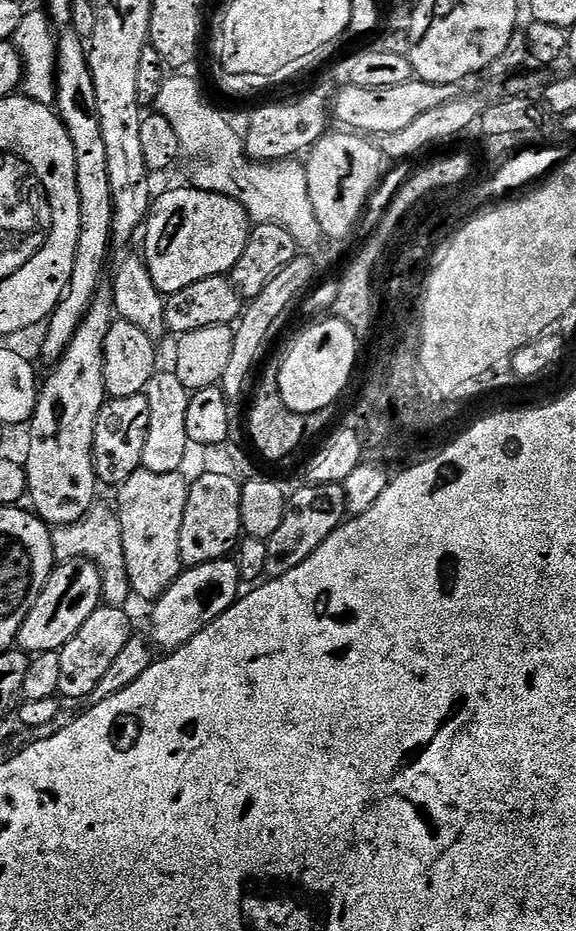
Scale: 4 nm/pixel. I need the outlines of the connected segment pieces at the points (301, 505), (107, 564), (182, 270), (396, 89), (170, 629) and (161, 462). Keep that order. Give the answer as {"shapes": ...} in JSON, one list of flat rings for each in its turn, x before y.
{"shapes":[[[313,484,308,488,300,488,290,496,290,503,286,510,286,518,282,518,282,526,274,530,274,534,267,540,268,544,268,567,269,577,290,574,294,566,306,562,330,534,344,523,348,516,348,503,344,493,343,484]],[[92,507,87,514,73,524,61,524,51,529,52,554,57,561,93,560,104,575,103,603,108,606,127,605,128,596,133,595,128,581,126,554,122,544,122,526,119,515,108,508]],[[191,186,172,188,155,197,143,229,142,259,154,278,154,286,165,294,186,290,202,278,231,273,232,267,246,250,250,221,246,210,230,198,203,192]],[[415,78,402,82,402,86,354,86,345,83,345,88,336,92,336,97,330,100,330,116,336,120,341,129,351,130,357,134,367,134,372,138,379,138,386,134,394,134,394,130,403,130,411,126,416,119,435,110,438,106,446,106,446,102,454,102,462,95,460,84,435,84]],[[232,558,215,560,209,564,199,564,193,568,185,567,180,576,160,595,159,600,151,605,152,608,152,632,151,643,157,649,165,653,173,652,176,648,182,648,194,638,205,626,204,616,204,588,212,600,224,600,232,602,241,595,242,581,240,578,237,561]],[[157,370,142,395,150,402,150,430,146,433,146,446,142,450,141,469,154,474,179,472,185,466,190,445,186,434,186,410,190,410,190,393,175,370]]]}

